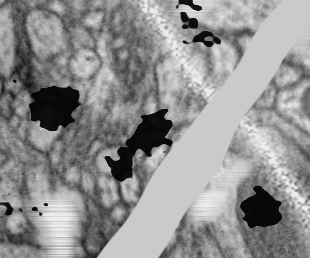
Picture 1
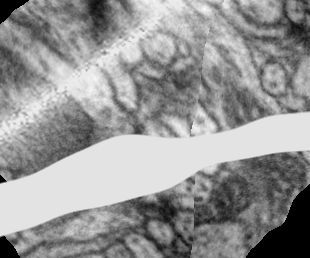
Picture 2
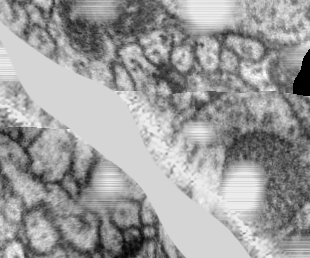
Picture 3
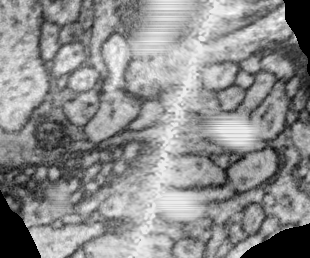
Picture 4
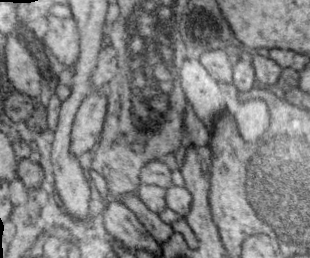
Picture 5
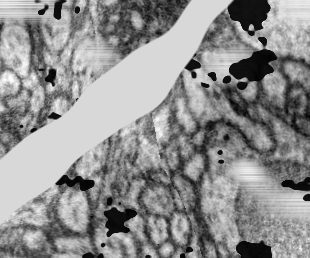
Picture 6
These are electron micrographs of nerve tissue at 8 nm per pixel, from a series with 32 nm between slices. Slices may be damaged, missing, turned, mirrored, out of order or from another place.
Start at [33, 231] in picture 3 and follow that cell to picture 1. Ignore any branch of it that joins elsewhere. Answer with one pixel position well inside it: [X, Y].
[38, 177]

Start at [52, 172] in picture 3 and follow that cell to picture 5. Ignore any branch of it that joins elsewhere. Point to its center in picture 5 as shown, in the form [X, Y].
[87, 131]

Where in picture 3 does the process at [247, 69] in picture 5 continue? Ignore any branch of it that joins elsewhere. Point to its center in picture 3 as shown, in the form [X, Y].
[182, 59]

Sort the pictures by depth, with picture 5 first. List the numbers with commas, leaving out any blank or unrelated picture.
5, 4, 6, 1, 2, 3

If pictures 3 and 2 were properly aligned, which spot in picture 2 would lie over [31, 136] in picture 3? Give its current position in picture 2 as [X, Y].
[290, 1]

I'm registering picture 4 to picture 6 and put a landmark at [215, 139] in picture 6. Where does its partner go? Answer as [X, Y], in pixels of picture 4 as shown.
[147, 84]

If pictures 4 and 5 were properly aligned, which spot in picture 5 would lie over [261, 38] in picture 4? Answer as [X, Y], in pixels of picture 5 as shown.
[203, 238]

